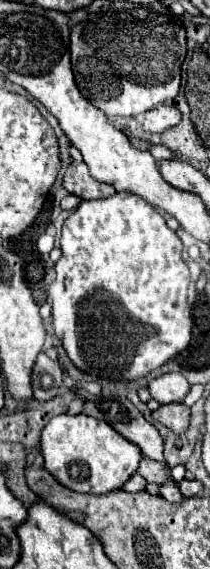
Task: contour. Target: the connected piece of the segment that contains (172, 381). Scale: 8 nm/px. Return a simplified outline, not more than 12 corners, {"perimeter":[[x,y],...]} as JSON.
{"perimeter":[[181,373],[149,381],[161,405],[183,403],[191,385]]}

